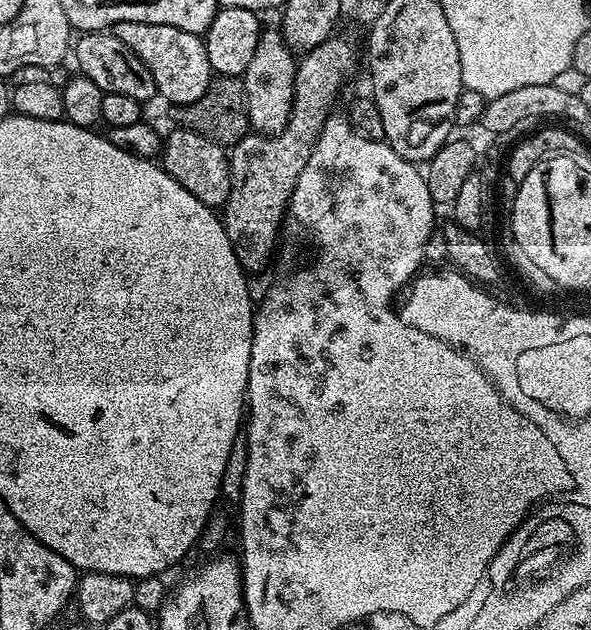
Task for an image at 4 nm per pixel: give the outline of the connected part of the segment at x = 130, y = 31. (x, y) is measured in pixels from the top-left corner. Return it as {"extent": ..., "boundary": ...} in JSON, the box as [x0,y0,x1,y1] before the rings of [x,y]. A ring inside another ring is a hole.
{"extent":[112,22,211,105],"boundary":[[[119,22],[112,32],[151,70],[151,78],[157,83],[157,96],[170,100],[170,105],[190,104],[195,98],[203,98],[211,79],[211,69],[205,41],[202,37],[175,26],[163,26],[151,22]]]}

